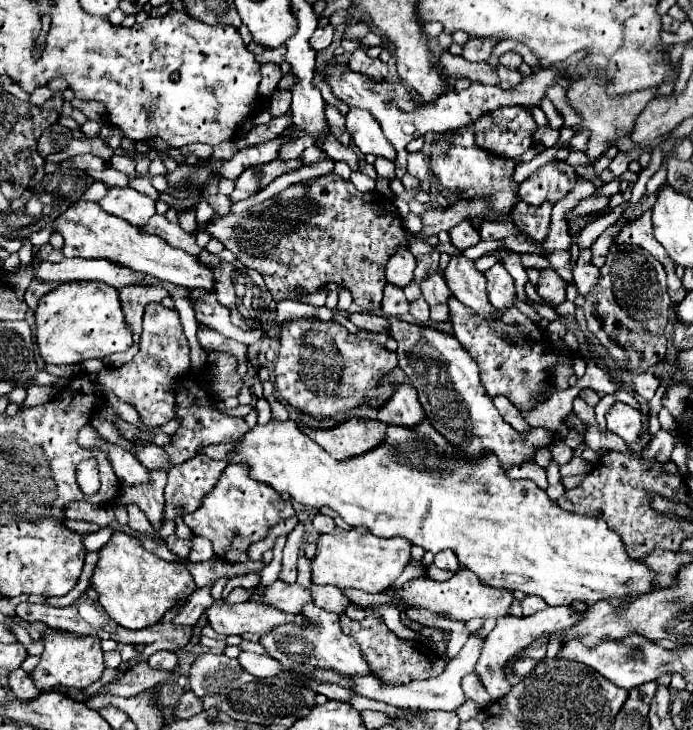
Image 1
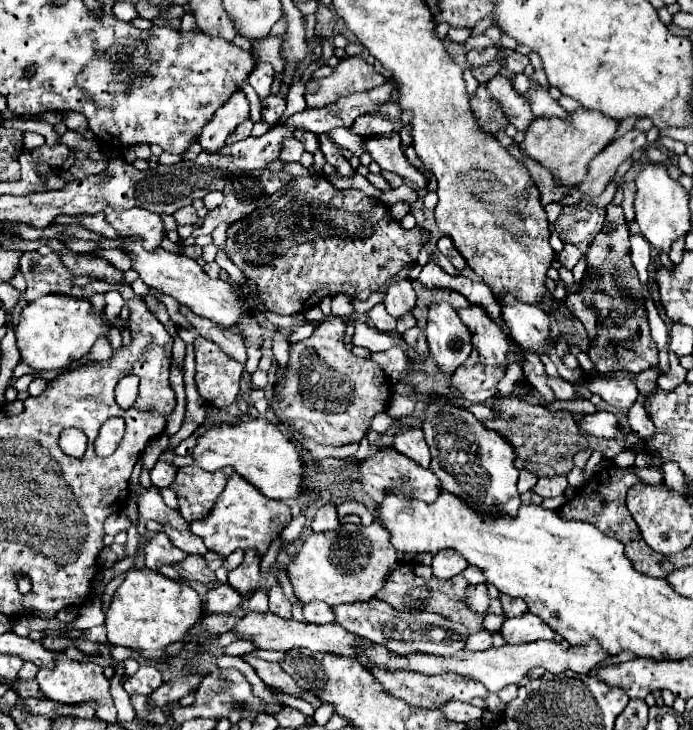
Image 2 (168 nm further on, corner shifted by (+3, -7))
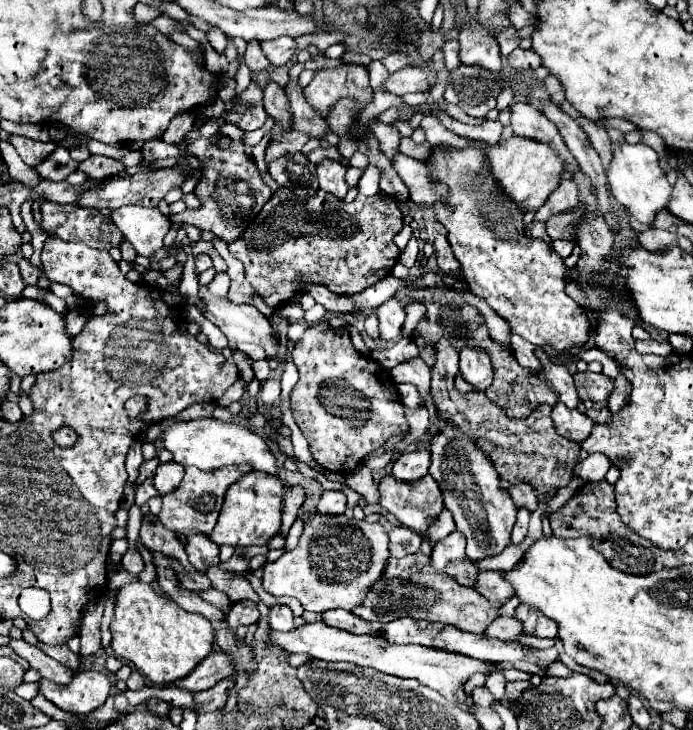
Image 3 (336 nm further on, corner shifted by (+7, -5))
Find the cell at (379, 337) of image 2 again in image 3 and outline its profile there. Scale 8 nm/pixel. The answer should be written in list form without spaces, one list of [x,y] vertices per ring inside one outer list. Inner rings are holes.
[[[401,337],[393,347],[386,350],[386,356],[384,356],[382,350],[374,350],[370,354],[370,358],[374,358],[375,361],[380,362],[384,370],[390,370],[403,362],[408,362],[408,360],[416,358],[418,356],[418,348],[416,346],[412,338]]]

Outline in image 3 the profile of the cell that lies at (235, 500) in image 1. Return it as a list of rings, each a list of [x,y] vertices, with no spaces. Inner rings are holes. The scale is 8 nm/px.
[[[250,472],[244,474],[240,482],[226,492],[222,514],[218,524],[214,526],[210,538],[218,546],[264,546],[270,538],[274,538],[282,526],[282,496],[284,496],[284,482],[278,476],[264,474],[264,472]]]

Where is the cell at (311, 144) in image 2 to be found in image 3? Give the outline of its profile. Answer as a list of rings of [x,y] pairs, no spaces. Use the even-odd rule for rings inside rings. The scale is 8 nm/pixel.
[[[268,82],[264,88],[264,110],[268,116],[272,116],[274,120],[278,120],[284,130],[290,130],[292,128],[292,122],[290,122],[290,112],[288,112],[288,100],[286,100],[286,94],[284,94],[284,88],[280,88],[276,82]]]

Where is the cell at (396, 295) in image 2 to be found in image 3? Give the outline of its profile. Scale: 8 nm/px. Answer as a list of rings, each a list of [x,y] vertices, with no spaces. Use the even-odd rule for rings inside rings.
[[[390,298],[388,302],[384,302],[384,304],[378,308],[380,340],[384,340],[384,342],[396,340],[396,338],[400,336],[404,318],[406,318],[406,314],[404,314],[404,306],[402,306],[396,298]]]

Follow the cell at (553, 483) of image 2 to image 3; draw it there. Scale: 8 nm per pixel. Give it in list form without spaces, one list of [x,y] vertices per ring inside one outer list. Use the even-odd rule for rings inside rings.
[[[516,484],[508,488],[508,494],[512,494],[512,502],[516,502],[518,508],[528,508],[530,512],[534,512],[538,508],[536,502],[536,492],[532,486],[528,484]]]

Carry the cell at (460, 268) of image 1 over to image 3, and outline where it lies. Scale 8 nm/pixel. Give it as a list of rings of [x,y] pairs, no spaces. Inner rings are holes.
[[[468,346],[462,348],[460,374],[476,392],[486,392],[486,388],[492,384],[490,356],[478,348],[468,348]]]

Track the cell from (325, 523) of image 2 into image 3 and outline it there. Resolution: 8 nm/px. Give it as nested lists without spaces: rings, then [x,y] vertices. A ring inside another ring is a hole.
[[[326,490],[318,502],[318,512],[344,514],[346,512],[346,494],[340,490]]]

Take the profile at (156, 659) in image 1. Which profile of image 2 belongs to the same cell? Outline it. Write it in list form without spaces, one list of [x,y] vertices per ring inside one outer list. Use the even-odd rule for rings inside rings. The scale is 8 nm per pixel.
[[[144,664],[144,666],[138,668],[138,672],[134,676],[130,676],[124,682],[124,690],[130,696],[136,696],[136,694],[144,694],[146,696],[146,694],[154,692],[160,684],[162,684],[162,672],[156,666]]]

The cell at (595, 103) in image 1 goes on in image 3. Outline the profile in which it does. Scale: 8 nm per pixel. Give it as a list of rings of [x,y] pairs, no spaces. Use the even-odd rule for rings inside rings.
[[[512,136],[502,144],[494,144],[488,150],[488,158],[492,166],[492,176],[496,176],[498,180],[498,188],[524,212],[536,212],[546,202],[546,198],[558,188],[560,172],[564,170],[564,162],[552,146],[520,136]]]

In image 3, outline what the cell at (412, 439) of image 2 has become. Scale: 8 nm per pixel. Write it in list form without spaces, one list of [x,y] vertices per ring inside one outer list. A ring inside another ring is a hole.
[[[426,450],[400,454],[392,464],[392,476],[400,482],[414,482],[428,474],[428,466],[430,466],[430,454]]]

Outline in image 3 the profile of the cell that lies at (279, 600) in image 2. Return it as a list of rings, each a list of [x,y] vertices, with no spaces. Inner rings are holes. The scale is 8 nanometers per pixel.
[[[272,606],[270,608],[270,614],[268,614],[268,622],[270,622],[270,628],[272,630],[280,630],[280,632],[288,632],[288,630],[294,630],[294,616],[290,612],[288,606]]]

